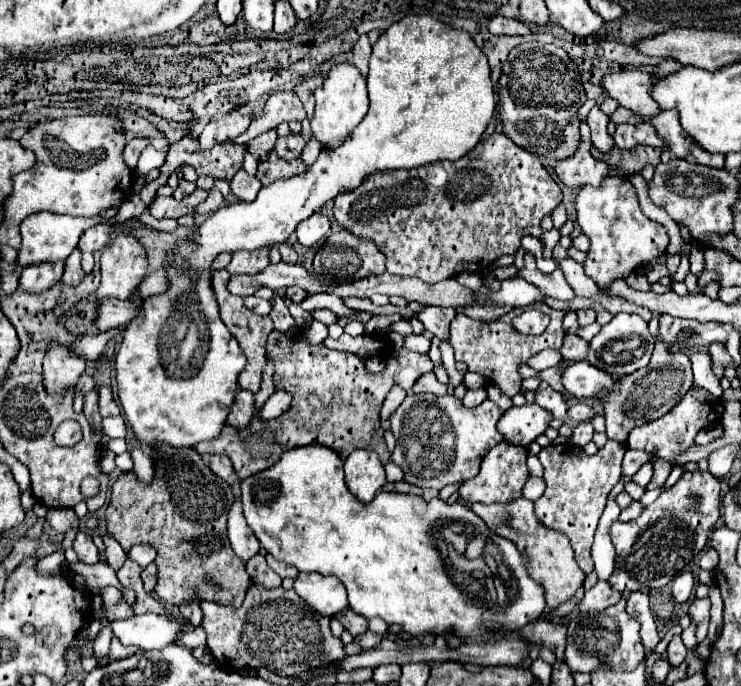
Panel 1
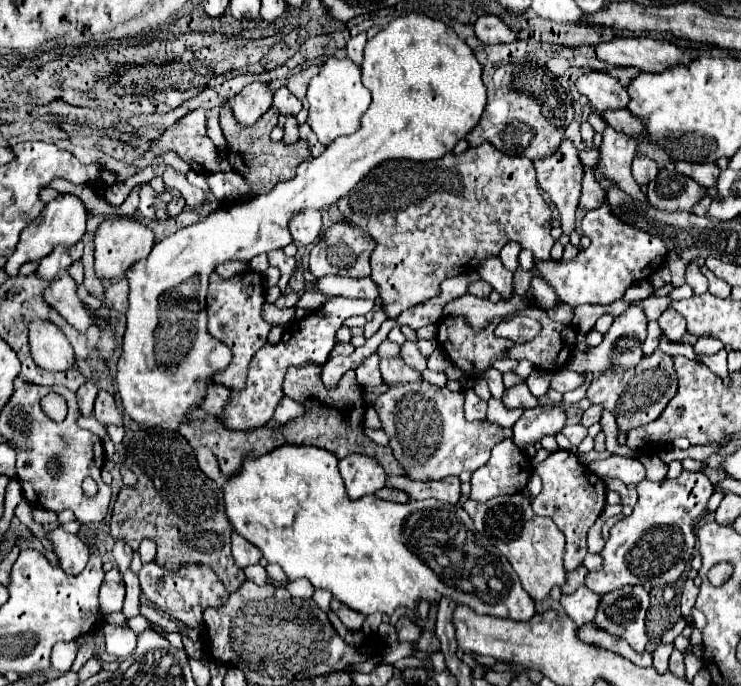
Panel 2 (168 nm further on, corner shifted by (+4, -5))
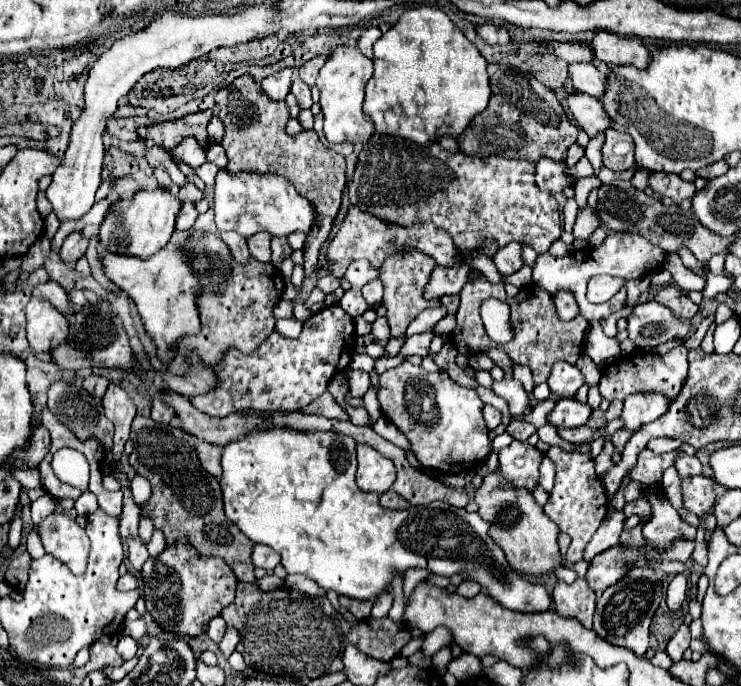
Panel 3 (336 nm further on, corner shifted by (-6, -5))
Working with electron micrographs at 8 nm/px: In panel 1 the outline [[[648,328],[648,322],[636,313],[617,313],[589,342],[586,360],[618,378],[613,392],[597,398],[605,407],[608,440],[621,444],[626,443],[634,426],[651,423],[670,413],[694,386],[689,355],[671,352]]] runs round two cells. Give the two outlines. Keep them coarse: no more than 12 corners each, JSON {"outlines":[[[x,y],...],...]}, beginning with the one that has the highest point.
{"outlines":[[[617,313],[586,360],[618,379],[649,365],[657,338],[636,313]],[[657,340],[649,365],[597,396],[608,440],[674,409],[694,386],[689,355]]]}

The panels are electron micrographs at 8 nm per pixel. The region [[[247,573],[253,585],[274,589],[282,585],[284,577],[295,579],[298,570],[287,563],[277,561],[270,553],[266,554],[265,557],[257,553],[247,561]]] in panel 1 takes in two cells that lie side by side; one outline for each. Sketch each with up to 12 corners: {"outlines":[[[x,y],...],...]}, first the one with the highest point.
{"outlines":[[[260,553],[247,561],[253,585],[274,589],[283,578],[270,569]],[[270,553],[265,558],[270,569],[280,578],[295,579],[294,566],[277,561]]]}

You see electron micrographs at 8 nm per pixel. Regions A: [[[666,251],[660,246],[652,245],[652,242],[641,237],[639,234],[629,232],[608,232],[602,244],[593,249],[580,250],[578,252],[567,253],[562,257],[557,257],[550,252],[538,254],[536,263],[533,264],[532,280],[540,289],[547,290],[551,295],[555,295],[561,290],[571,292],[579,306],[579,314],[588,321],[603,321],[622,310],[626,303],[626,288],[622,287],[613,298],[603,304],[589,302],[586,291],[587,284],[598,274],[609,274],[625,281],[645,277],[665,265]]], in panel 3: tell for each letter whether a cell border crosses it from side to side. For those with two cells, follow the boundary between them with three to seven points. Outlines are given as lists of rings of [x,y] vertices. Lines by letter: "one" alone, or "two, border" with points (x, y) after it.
A: one

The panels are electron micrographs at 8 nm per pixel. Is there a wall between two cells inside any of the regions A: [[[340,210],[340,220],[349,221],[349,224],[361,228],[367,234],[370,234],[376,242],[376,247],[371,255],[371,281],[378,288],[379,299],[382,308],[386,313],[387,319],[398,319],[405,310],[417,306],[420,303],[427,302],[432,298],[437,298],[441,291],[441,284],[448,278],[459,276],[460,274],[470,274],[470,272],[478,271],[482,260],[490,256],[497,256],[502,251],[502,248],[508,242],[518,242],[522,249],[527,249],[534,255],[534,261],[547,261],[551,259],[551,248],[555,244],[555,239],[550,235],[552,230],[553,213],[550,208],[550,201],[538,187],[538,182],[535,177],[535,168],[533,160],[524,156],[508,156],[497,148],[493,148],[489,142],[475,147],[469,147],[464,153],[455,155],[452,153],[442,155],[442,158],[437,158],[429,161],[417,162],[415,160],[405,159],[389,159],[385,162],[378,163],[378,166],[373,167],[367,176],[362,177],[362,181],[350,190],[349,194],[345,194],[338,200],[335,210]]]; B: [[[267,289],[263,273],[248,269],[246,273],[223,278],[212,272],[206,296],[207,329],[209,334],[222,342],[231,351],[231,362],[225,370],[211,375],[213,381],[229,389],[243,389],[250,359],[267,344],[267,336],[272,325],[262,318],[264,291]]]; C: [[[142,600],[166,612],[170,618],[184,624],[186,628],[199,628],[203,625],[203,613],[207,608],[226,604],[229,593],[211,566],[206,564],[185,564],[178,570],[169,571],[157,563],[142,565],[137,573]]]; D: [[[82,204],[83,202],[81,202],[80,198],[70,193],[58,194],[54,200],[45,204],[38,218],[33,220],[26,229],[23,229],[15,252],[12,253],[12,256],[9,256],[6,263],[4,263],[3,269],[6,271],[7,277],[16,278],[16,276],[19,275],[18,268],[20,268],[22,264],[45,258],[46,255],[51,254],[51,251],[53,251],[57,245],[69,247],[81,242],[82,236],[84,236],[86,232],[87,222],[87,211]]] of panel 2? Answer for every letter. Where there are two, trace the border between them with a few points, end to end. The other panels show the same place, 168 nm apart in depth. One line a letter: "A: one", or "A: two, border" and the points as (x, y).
A: one
B: one
C: one
D: one

